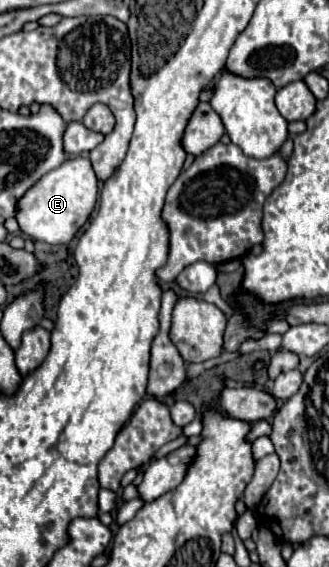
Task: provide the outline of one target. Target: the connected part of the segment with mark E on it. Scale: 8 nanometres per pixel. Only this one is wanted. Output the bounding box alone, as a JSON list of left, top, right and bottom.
[17,157,97,245]

